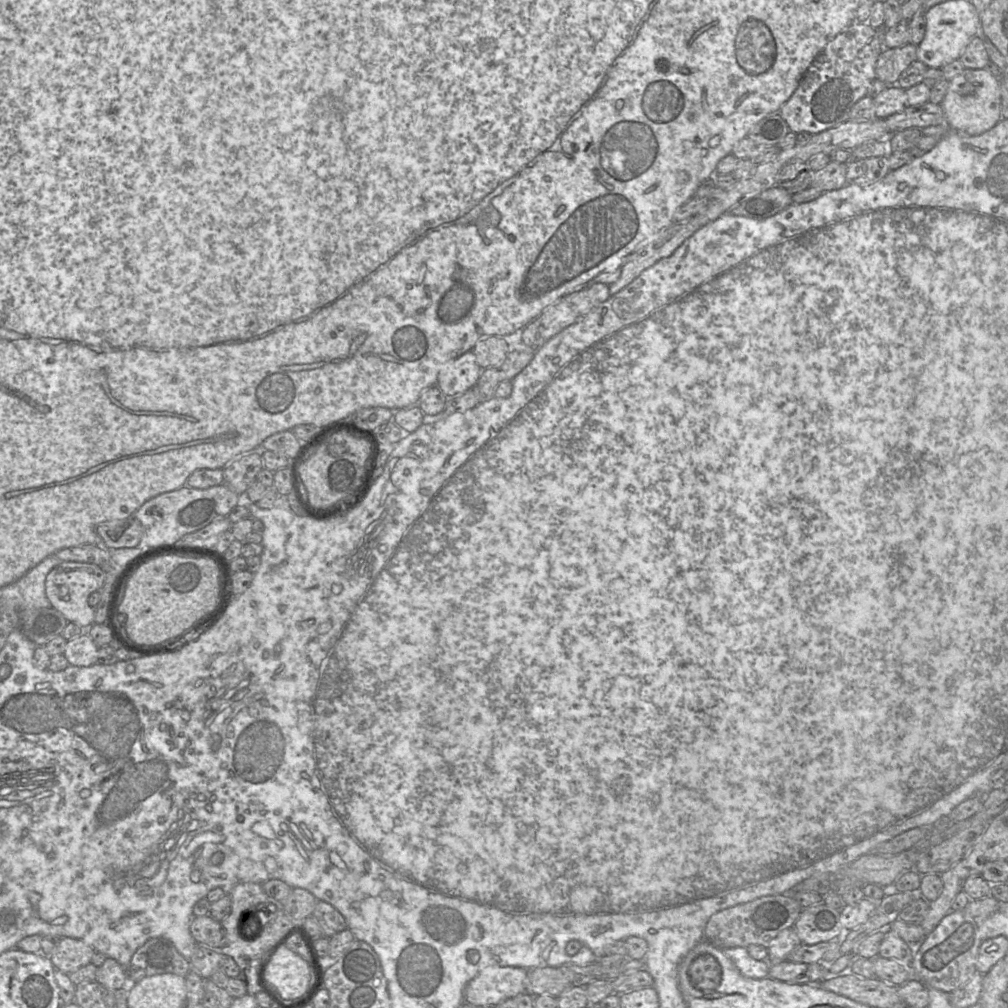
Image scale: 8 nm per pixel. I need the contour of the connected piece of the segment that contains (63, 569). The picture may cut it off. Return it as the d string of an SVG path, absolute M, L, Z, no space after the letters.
M63 561L46 576L45 591L50 607L62 613L68 622L73 622L82 628L89 628L94 624L95 609L88 604L88 597L94 591L100 590L104 580L105 572L97 564Z

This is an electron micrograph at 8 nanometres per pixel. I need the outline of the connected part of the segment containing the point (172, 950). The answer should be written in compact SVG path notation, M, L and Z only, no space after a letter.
M153 938L138 948L133 955L128 969L129 984L166 973L186 978L191 970L190 960L181 955L170 941Z

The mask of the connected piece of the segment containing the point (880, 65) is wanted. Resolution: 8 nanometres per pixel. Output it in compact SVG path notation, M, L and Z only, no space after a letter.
M908 43L902 47L884 48L876 64L876 78L888 85L896 85L902 74L917 60L917 46Z

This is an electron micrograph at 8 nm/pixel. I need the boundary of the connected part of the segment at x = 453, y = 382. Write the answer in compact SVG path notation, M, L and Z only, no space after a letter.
M467 351L442 367L437 386L447 397L464 393L476 385L481 371L476 356Z

